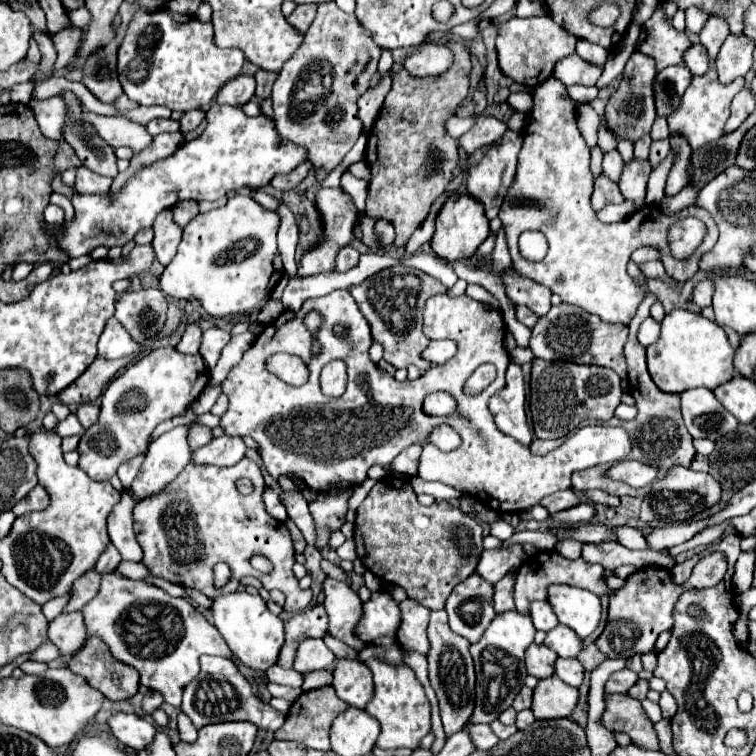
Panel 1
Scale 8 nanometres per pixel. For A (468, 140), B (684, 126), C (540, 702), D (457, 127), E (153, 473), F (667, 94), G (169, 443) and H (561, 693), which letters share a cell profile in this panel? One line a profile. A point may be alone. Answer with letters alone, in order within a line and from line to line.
A
B
C H
D
E G
F

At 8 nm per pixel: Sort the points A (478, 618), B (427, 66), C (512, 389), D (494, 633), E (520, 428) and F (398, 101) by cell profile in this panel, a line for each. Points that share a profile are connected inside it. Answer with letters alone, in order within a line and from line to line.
A
B
C E
D
F

